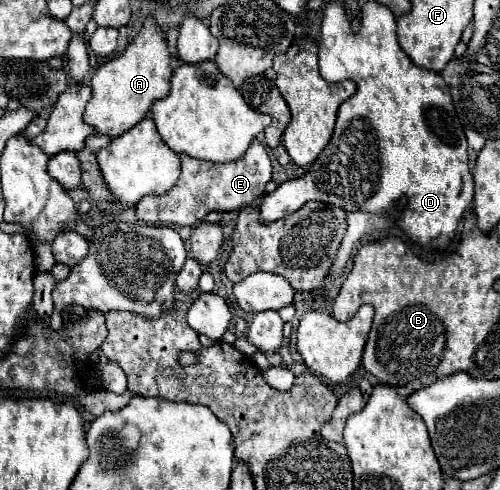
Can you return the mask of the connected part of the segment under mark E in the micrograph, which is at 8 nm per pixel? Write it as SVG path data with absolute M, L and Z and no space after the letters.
M254 140L246 154L236 162L226 164L212 164L204 160L196 160L188 154L180 156L182 160L182 174L178 182L164 194L164 196L144 196L136 204L136 216L148 224L178 224L178 226L196 226L206 218L210 212L220 210L240 210L252 206L264 196L264 186L270 182L272 164L268 158L266 148Z

